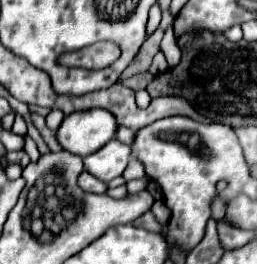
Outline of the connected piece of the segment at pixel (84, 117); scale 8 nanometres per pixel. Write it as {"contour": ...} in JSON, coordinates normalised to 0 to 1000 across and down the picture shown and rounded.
{"contour":[[[342,413],[249,443],[218,496],[241,564],[335,595],[451,519],[459,466],[428,420]]]}

